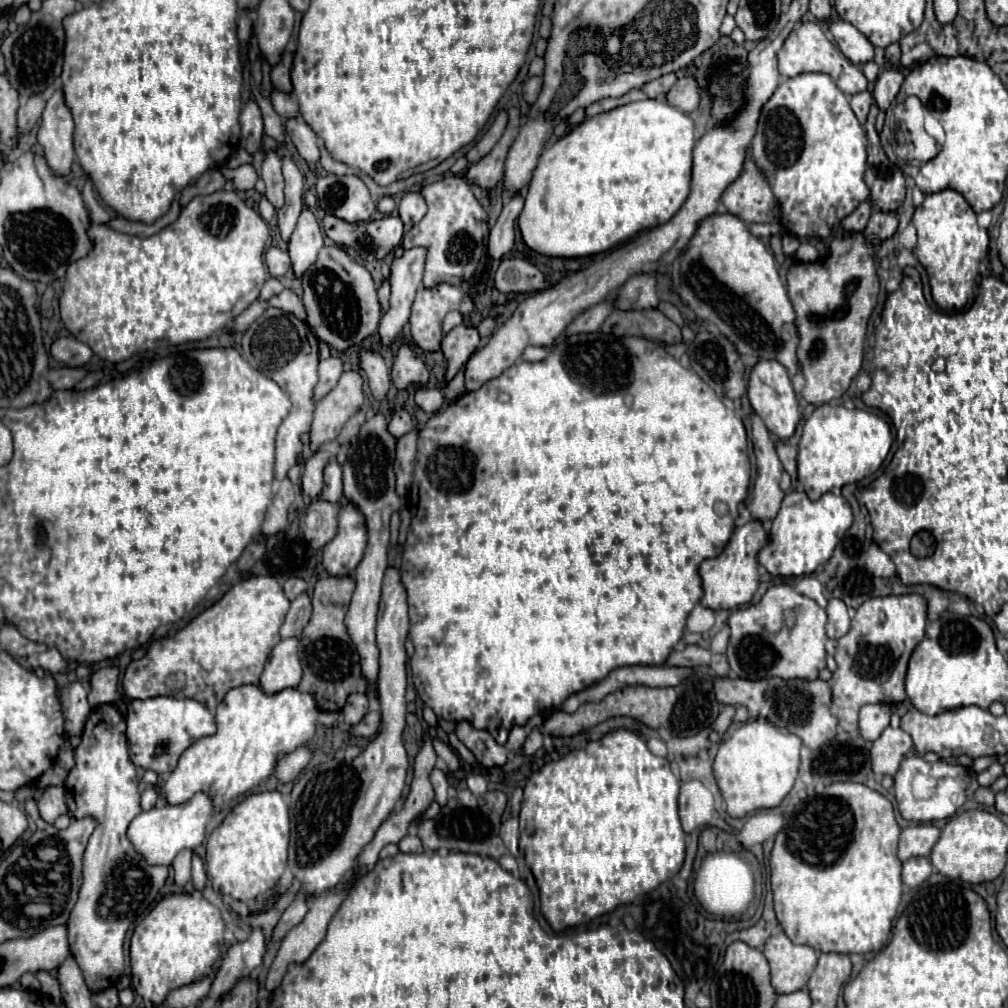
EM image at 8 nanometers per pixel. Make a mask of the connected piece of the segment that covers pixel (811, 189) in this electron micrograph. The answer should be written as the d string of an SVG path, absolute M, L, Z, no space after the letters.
M798 74L784 80L776 88L772 98L762 108L758 132L752 140L752 160L760 172L764 172L768 184L772 184L772 192L780 202L780 224L784 232L798 238L828 238L834 226L838 226L852 210L868 200L870 192L864 182L866 146L868 138L864 128L856 120L848 98L836 88L828 74Z

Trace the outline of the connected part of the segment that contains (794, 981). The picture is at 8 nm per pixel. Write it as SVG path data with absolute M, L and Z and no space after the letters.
M778 932L766 940L764 956L770 962L772 986L778 994L802 990L818 960L818 952L814 948L792 944L784 932Z

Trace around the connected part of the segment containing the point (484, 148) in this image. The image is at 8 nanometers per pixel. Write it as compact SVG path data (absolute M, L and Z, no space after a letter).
M500 112L498 118L494 120L494 124L490 126L490 130L482 136L482 140L478 140L478 142L466 152L466 160L468 160L470 164L476 164L478 160L482 160L482 158L494 148L494 144L500 140L500 136L502 136L502 132L504 132L504 128L506 128L506 122L508 122L506 112Z

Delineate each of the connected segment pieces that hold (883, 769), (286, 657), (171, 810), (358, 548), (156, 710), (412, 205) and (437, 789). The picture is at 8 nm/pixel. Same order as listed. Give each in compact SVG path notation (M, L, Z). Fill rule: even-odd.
M888 726L882 732L882 736L872 744L872 750L870 750L874 774L894 776L898 772L900 762L912 752L914 752L912 738L904 730Z
M298 638L280 640L260 676L260 688L264 688L268 694L276 694L284 688L296 688L300 678L302 666L298 662Z
M196 794L192 800L180 804L180 806L162 806L162 808L152 808L152 810L143 811L135 817L130 823L127 836L134 844L136 852L148 860L148 864L164 864L170 866L174 856L184 850L184 848L196 848L204 840L204 830L208 820L214 814L212 800L206 794Z
M354 504L342 506L338 534L324 546L322 564L330 576L352 576L366 550L366 522Z
M156 696L148 700L128 700L126 704L126 736L130 758L136 766L142 766L144 770L154 770L156 774L172 772L176 768L180 754L190 744L194 744L198 738L212 736L216 732L212 712L192 698L180 700L172 696Z
M410 192L402 198L400 206L398 206L398 212L400 212L400 218L406 226L412 226L416 222L420 222L426 214L426 202L424 198L418 194L418 192Z
M440 774L440 778L436 778L436 780L431 780L433 785L434 794L436 794L436 798L434 800L440 804L440 806L444 806L446 804L446 778L444 778L444 774Z

